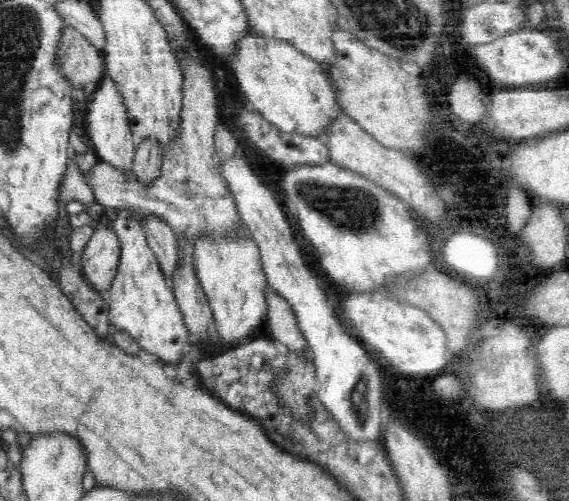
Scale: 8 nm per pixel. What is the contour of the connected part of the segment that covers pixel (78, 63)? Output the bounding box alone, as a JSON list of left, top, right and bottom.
[59,25,106,89]

